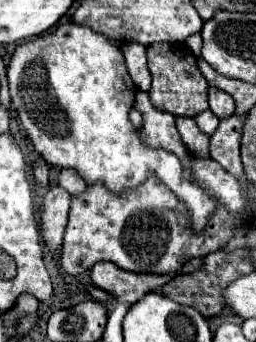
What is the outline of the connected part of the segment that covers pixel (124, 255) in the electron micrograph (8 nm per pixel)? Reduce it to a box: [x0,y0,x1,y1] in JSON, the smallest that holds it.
[61,176,233,276]

